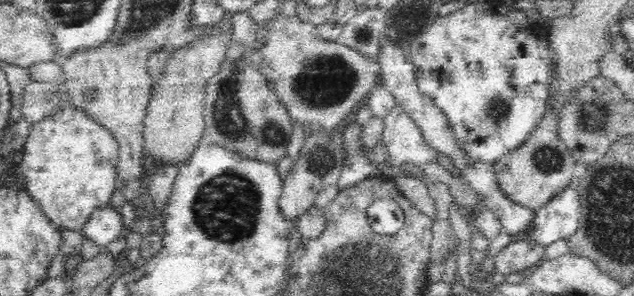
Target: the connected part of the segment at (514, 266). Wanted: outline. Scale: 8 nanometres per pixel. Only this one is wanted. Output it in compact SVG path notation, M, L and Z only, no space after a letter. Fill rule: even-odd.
M532 241L508 243L492 261L492 271L508 276L510 273L529 272L545 254L545 247Z

